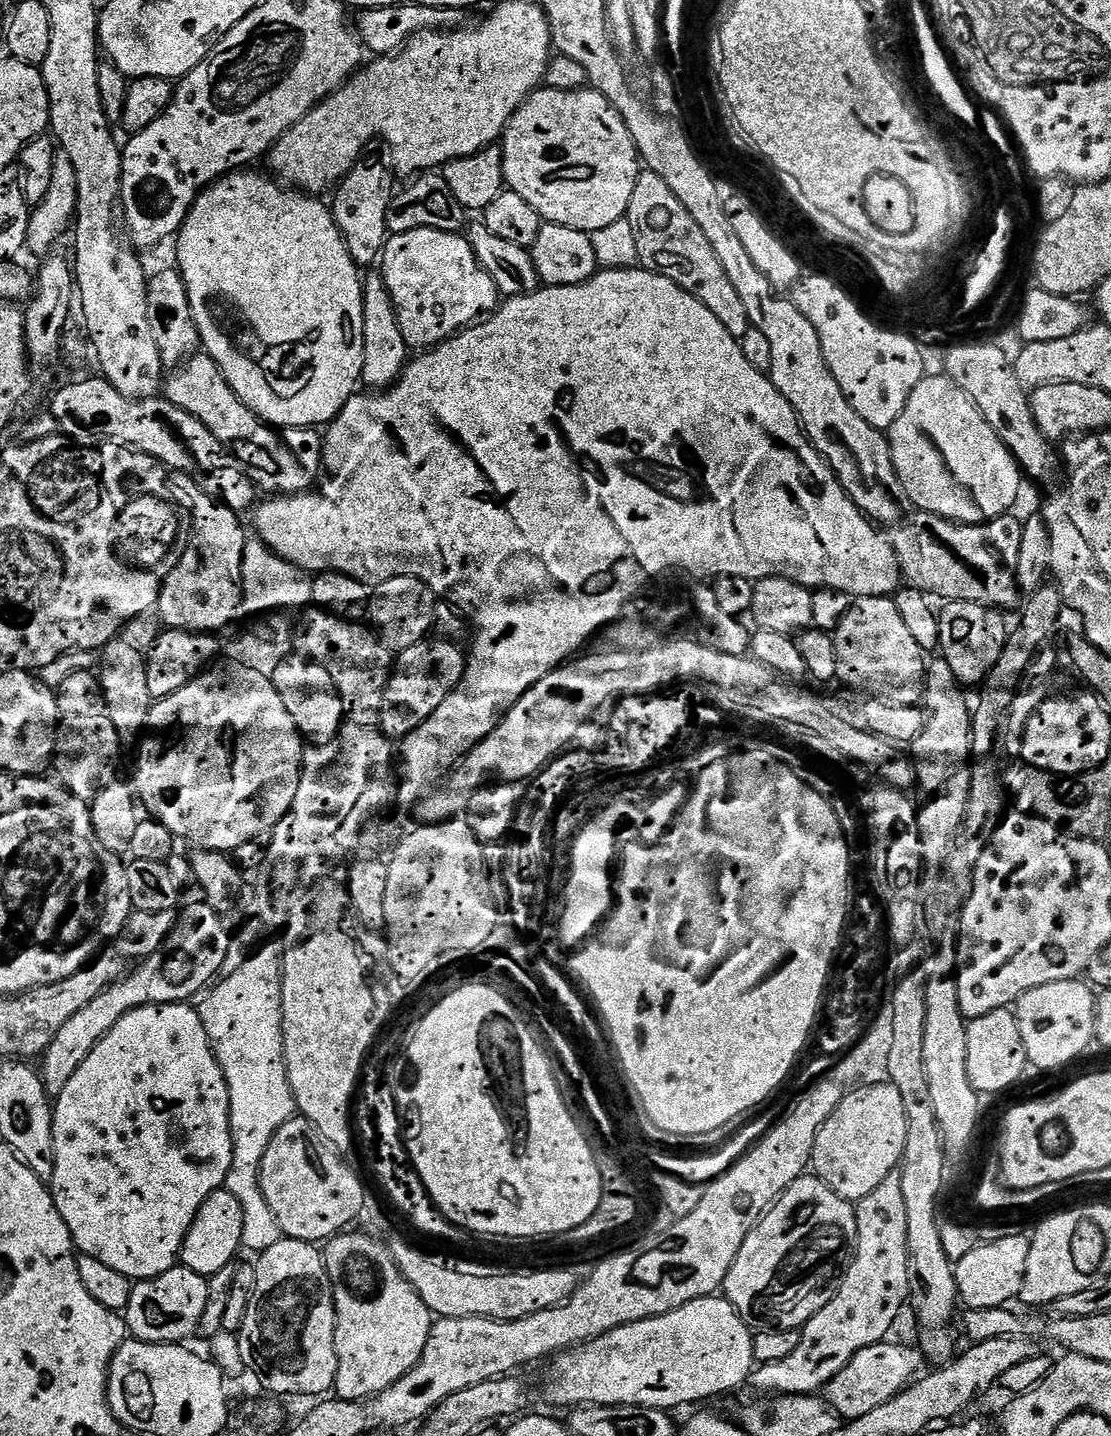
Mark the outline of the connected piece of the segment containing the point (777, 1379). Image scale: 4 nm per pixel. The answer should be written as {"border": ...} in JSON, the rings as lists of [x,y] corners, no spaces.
{"border":[[[893,1174],[887,1176],[886,1179],[882,1182],[882,1186],[878,1186],[878,1190],[870,1190],[870,1194],[866,1194],[866,1198],[862,1198],[861,1200],[855,1201],[854,1204],[856,1210],[856,1221],[858,1222],[858,1234],[856,1235],[856,1255],[853,1256],[852,1261],[849,1262],[848,1268],[844,1272],[844,1277],[840,1279],[838,1282],[838,1287],[836,1288],[836,1293],[834,1294],[834,1298],[830,1298],[830,1302],[826,1302],[826,1306],[822,1306],[822,1310],[818,1310],[818,1314],[814,1314],[814,1318],[810,1318],[810,1322],[806,1322],[803,1328],[799,1329],[800,1334],[800,1341],[798,1342],[798,1350],[794,1350],[794,1354],[790,1354],[790,1358],[782,1358],[782,1362],[774,1362],[773,1364],[761,1364],[759,1367],[753,1371],[750,1377],[750,1384],[751,1387],[756,1387],[755,1390],[757,1393],[760,1394],[779,1394],[781,1396],[810,1396],[813,1394],[820,1394],[825,1391],[828,1387],[828,1383],[839,1374],[839,1372],[846,1367],[846,1365],[850,1362],[850,1358],[854,1358],[854,1354],[858,1354],[858,1350],[866,1350],[866,1346],[874,1346],[875,1344],[881,1343],[885,1339],[884,1336],[887,1334],[888,1331],[891,1330],[892,1327],[896,1324],[896,1319],[900,1316],[900,1311],[903,1308],[906,1308],[906,1305],[909,1303],[910,1300],[910,1293],[908,1291],[908,1275],[906,1274],[906,1266],[908,1265],[908,1251],[906,1250],[906,1198],[902,1195],[902,1182],[900,1181],[899,1175]]]}

